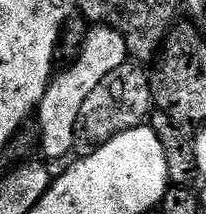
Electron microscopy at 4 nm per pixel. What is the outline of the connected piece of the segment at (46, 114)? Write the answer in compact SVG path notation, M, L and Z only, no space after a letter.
M106 25L91 28L86 34L86 42L73 65L63 68L51 80L46 94L36 110L38 117L38 141L42 144L43 153L50 159L60 159L74 149L76 135L76 119L80 115L80 107L84 107L84 99L92 95L92 91L104 75L116 71L116 67L127 64L126 44L115 29Z

